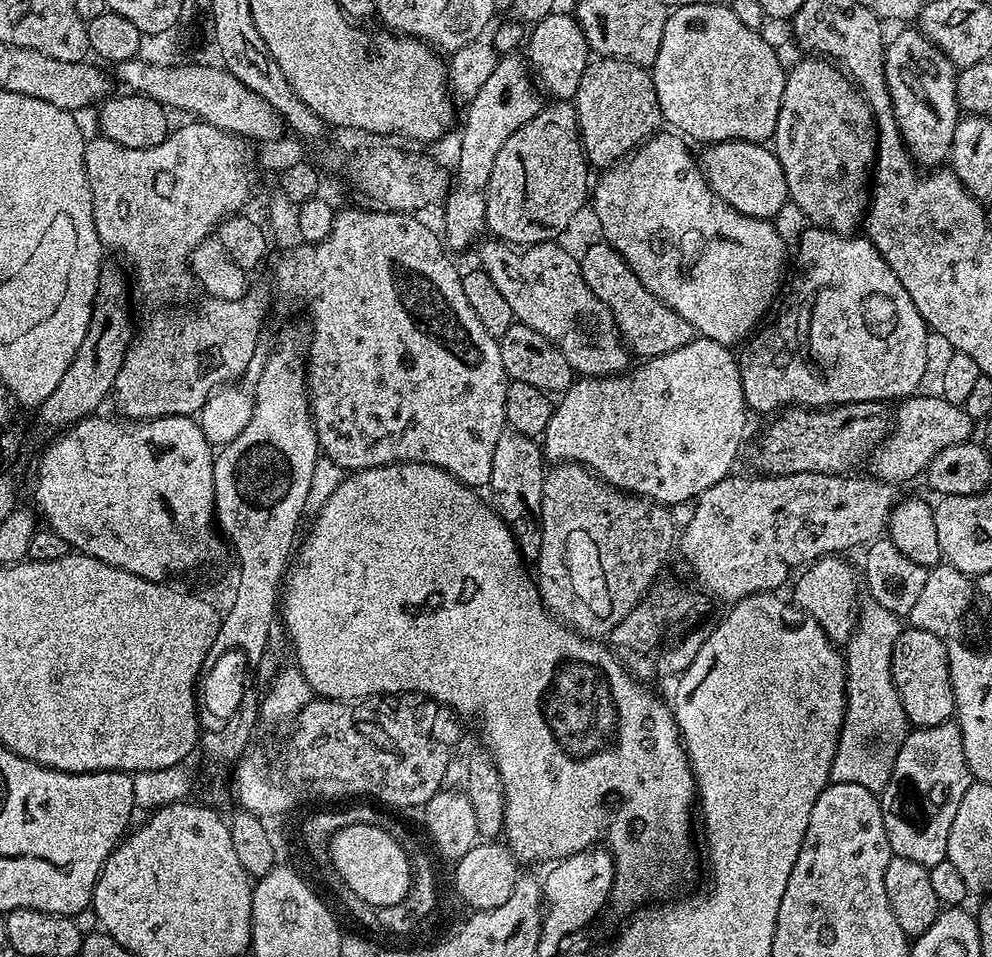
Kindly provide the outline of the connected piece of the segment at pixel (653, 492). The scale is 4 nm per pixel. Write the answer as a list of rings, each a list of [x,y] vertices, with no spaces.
[[[694,338],[686,346],[674,350],[670,354],[645,359],[635,368],[636,365],[631,370],[614,376],[589,376],[573,379],[572,385],[555,401],[552,417],[542,437],[544,455],[552,462],[582,464],[596,473],[605,484],[612,484],[624,492],[634,493],[635,496],[645,496],[648,500],[656,500],[665,506],[671,506],[686,499],[695,500],[707,488],[725,480],[735,469],[732,467],[736,464],[736,455],[740,452],[740,443],[743,442],[744,431],[748,428],[750,409],[744,400],[737,353],[729,345],[719,344],[713,340]]]

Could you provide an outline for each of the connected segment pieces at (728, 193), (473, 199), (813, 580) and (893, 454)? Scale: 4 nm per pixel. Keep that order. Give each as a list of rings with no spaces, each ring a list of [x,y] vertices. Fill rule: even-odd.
[[[727,140],[707,145],[703,151],[704,156],[701,155],[699,161],[706,182],[715,196],[734,206],[734,210],[750,218],[775,221],[778,210],[789,203],[786,174],[782,174],[782,162],[778,162],[771,147],[745,140]]]
[[[504,54],[497,59],[482,90],[478,90],[478,94],[474,94],[474,98],[467,101],[468,113],[464,116],[464,129],[460,132],[460,153],[456,156],[454,183],[442,204],[442,239],[453,253],[470,247],[472,243],[475,245],[481,239],[480,231],[483,233],[486,228],[484,202],[490,182],[490,170],[494,170],[494,158],[498,158],[502,142],[506,142],[506,138],[510,138],[514,130],[526,126],[530,118],[540,113],[540,96],[542,97],[542,92],[530,71],[529,61],[520,54]]]
[[[839,555],[822,556],[819,560],[807,565],[804,572],[796,580],[796,597],[794,603],[802,612],[807,612],[810,619],[816,623],[816,627],[823,630],[825,637],[833,645],[847,645],[848,639],[856,629],[856,617],[858,615],[858,603],[856,604],[856,580],[858,584],[858,572],[851,568]]]
[[[917,394],[901,400],[894,408],[894,423],[884,441],[871,453],[871,475],[888,484],[903,486],[916,475],[927,473],[929,462],[948,446],[962,444],[973,439],[974,422],[964,412],[963,407],[952,405],[940,394],[924,396]]]

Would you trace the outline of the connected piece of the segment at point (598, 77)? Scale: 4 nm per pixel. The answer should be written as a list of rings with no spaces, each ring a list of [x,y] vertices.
[[[596,58],[586,66],[574,97],[580,140],[593,169],[611,168],[662,128],[652,73],[629,60]]]

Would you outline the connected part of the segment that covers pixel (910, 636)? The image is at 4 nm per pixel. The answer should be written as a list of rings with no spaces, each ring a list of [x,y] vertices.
[[[905,627],[894,642],[892,651],[892,681],[898,690],[898,698],[902,702],[902,710],[906,710],[906,718],[912,728],[929,728],[939,724],[947,724],[956,715],[954,702],[954,686],[950,682],[950,666],[948,665],[948,645],[941,637],[930,630],[918,630]]]

